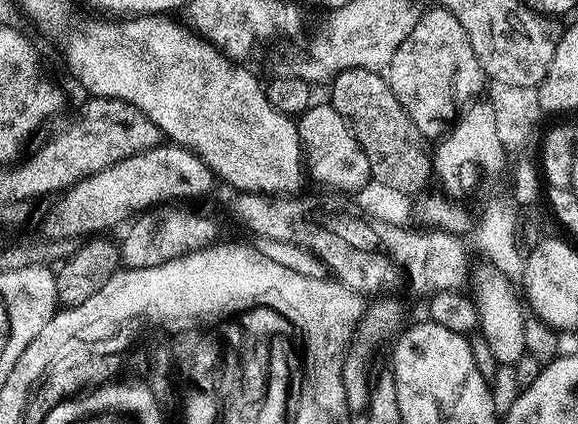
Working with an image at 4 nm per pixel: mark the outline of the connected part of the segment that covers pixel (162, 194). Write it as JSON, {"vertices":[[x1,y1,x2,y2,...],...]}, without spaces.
{"vertices":[[171,143,155,145,63,190,44,217,45,238,66,241,77,239,82,233,108,231,104,229,119,221,127,222,137,211,147,211,165,203,180,203,185,200,183,197,200,197,211,191,212,181,212,168,198,154]]}

